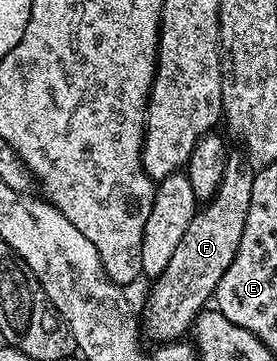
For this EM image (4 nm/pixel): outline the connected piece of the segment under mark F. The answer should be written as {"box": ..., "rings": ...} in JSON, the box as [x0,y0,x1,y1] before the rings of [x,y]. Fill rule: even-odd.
{"box":[140,151,255,345],"rings":[[[231,151],[224,162],[220,186],[210,200],[195,211],[194,221],[184,230],[168,266],[157,273],[158,281],[146,296],[146,305],[140,308],[140,328],[155,345],[178,342],[194,327],[194,320],[211,303],[224,270],[232,266],[232,258],[240,248],[248,206],[252,206],[252,182],[255,165],[245,151]],[[246,155],[246,156],[245,156]]]}

